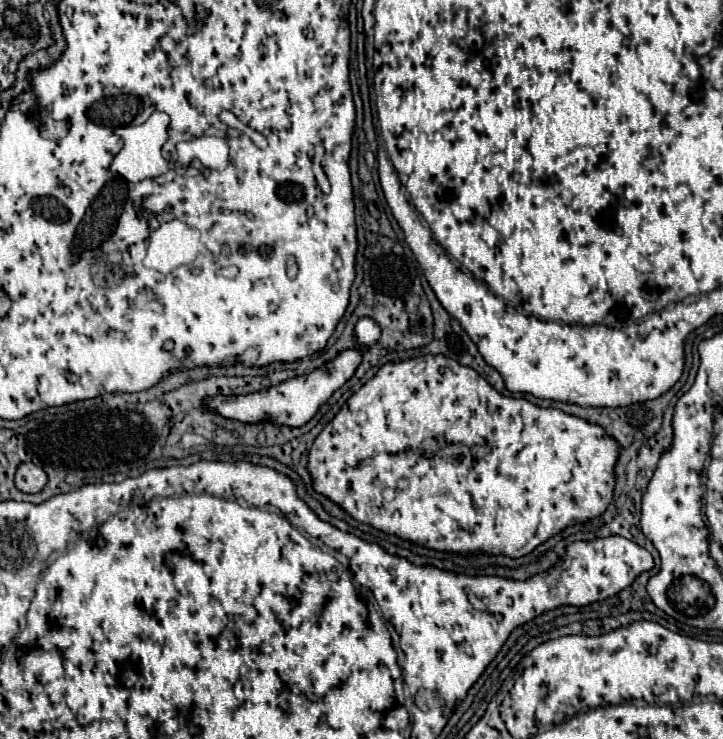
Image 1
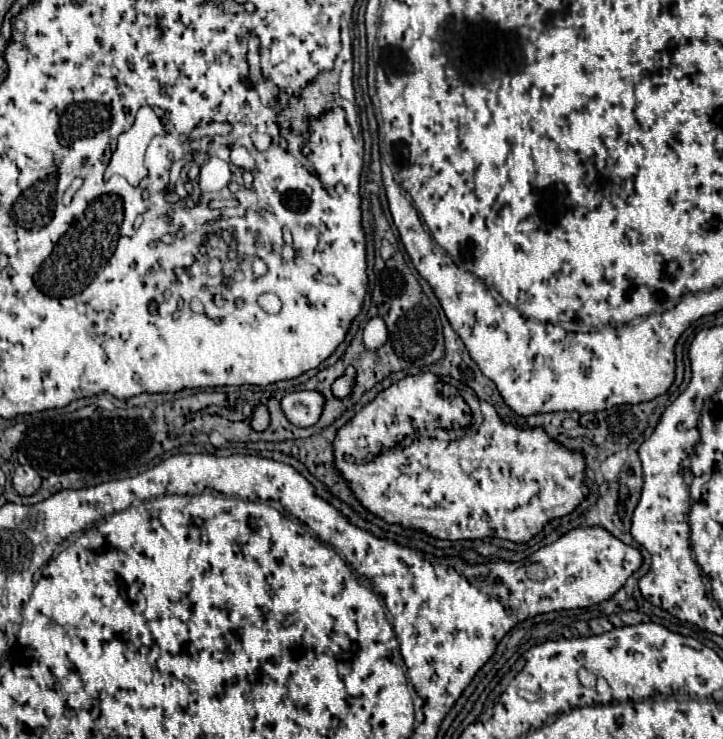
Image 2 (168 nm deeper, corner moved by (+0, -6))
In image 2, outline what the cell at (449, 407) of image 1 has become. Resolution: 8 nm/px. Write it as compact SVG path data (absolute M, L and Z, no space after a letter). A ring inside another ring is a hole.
M421 372L415 376L407 376L403 380L399 380L397 384L389 386L387 390L379 392L375 396L373 402L369 402L367 406L363 406L361 412L357 412L353 416L351 422L347 422L335 438L335 464L337 470L343 474L343 478L347 478L351 482L351 490L355 492L355 496L361 500L361 504L371 510L373 514L377 514L379 518L383 518L385 522L391 524L401 524L403 528L419 528L425 530L427 534L435 536L435 538L443 538L443 540L463 540L463 538L487 538L487 536L497 536L497 538L505 538L511 542L527 542L531 540L551 518L559 518L569 514L571 510L577 508L577 504L587 496L587 486L583 484L585 478L585 462L583 462L583 454L575 454L575 450L563 450L563 446L559 446L557 442L551 442L551 438L535 428L535 430L515 430L515 426L507 426L495 412L495 408L491 404L487 404L487 412L483 412L483 422L477 428L475 436L463 436L463 438L437 438L437 430L455 430L455 428L467 428L471 424L471 410L469 406L459 398L459 392L455 386L451 386L449 382L437 378L431 372Z

